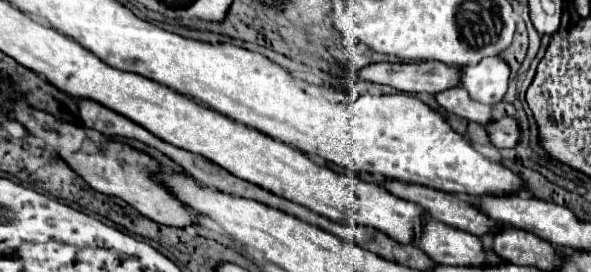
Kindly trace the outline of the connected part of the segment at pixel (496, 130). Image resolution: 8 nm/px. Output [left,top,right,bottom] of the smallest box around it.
[487,117,521,149]

